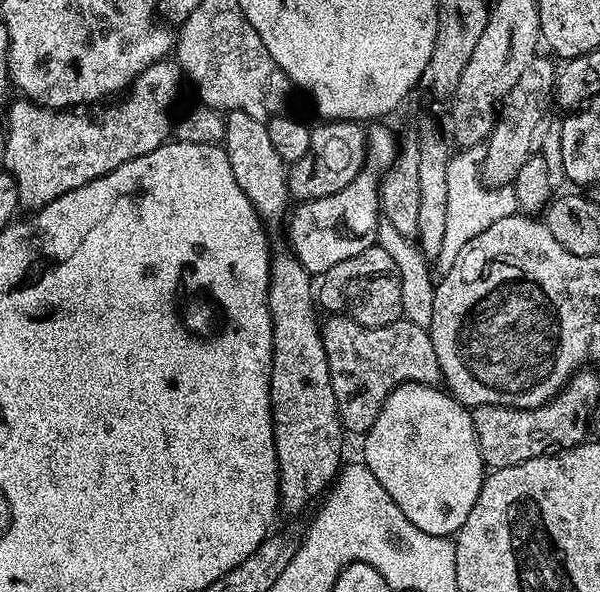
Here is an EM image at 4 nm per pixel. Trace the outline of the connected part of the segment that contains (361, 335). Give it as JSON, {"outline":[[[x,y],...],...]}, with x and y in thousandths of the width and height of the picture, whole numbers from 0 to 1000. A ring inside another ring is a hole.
{"outline":[[[560,530],[547,539],[535,556],[535,576],[545,598],[562,698],[577,731],[613,730],[625,706],[632,706],[638,679],[663,649],[727,650],[735,642],[732,605],[725,605],[713,552],[673,537],[630,554],[607,554],[598,544]]]}

